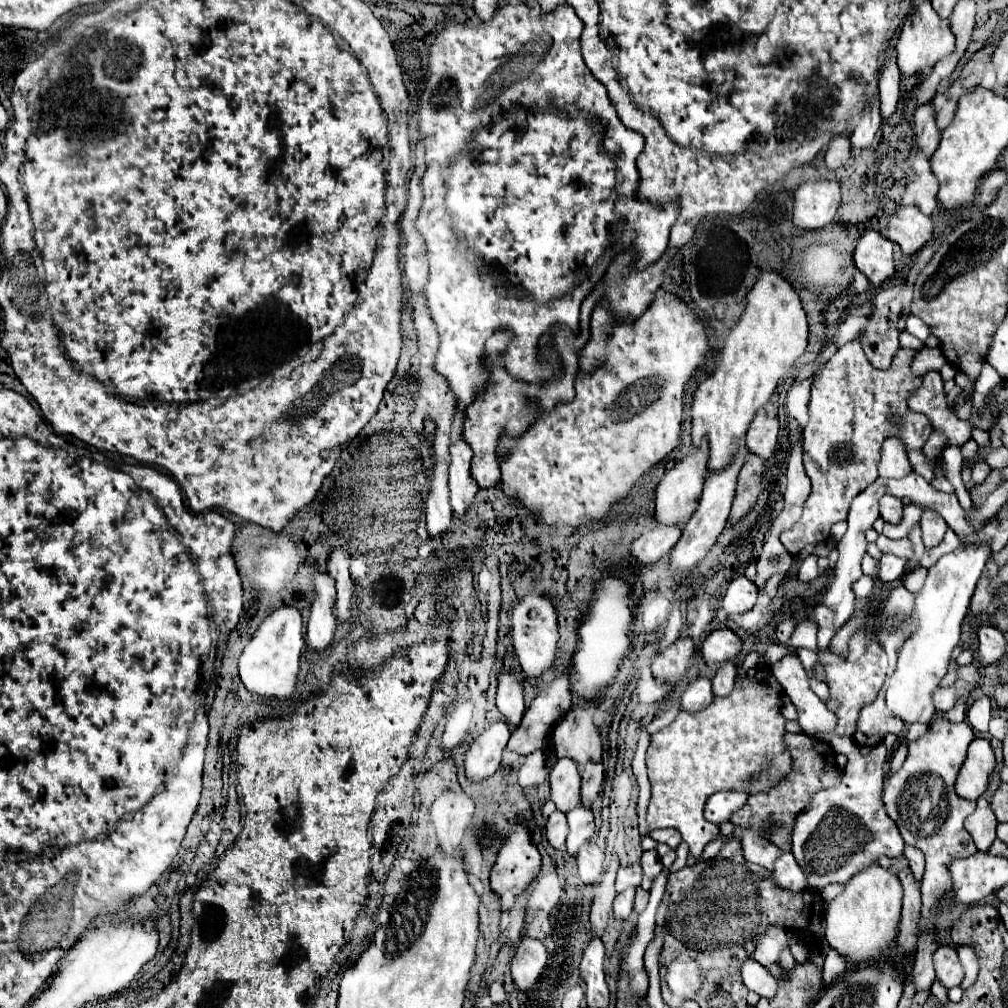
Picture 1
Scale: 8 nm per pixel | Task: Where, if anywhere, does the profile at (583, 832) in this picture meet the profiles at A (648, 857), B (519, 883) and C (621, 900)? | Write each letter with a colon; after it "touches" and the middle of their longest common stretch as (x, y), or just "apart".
A: apart
B: apart
C: apart

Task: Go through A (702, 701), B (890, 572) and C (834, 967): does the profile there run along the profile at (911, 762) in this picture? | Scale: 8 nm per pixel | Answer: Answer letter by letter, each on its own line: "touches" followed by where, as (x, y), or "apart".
A: apart
B: apart
C: apart

